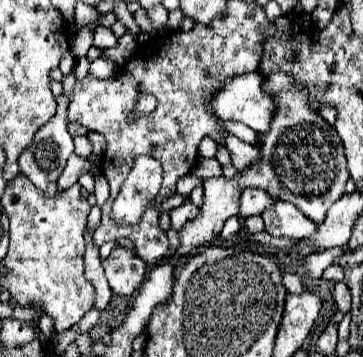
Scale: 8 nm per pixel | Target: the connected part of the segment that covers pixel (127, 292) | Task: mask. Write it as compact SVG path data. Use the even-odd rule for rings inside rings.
M116 247L110 257L104 259L104 271L110 289L116 295L132 297L146 277L146 263L132 255L128 249Z

